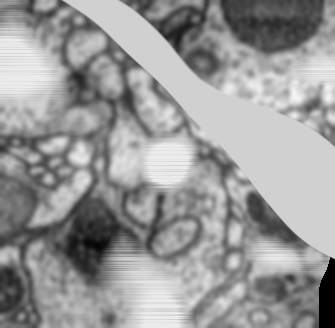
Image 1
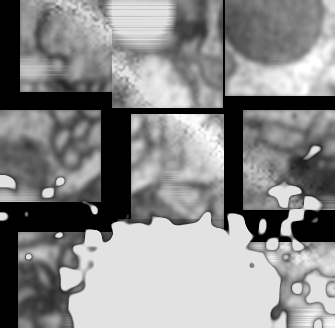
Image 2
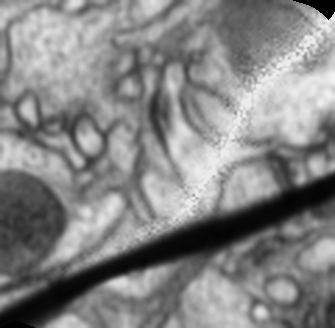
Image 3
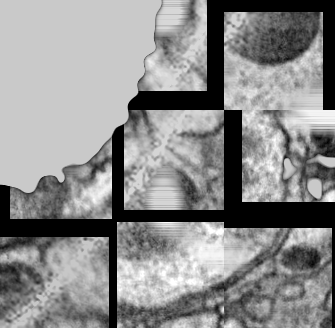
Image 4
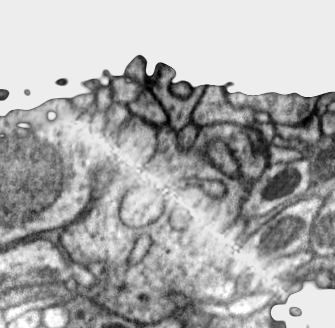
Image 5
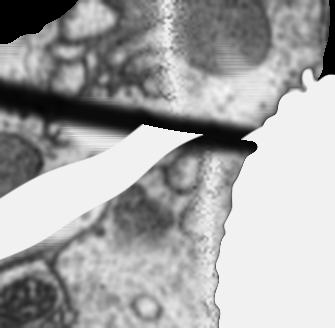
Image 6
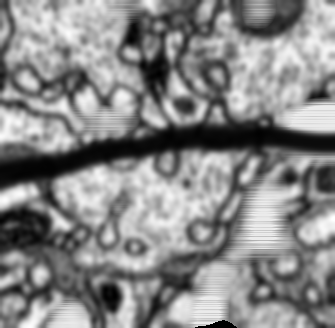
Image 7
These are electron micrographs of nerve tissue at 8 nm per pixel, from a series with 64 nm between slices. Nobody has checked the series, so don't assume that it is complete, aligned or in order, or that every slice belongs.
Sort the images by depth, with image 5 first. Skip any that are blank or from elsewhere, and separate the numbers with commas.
5, 7, 3, 6, 1, 4, 2

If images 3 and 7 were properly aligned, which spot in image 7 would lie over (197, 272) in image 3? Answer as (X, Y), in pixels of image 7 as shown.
(204, 264)

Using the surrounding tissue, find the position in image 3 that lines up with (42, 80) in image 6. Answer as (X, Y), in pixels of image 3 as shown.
(92, 53)

